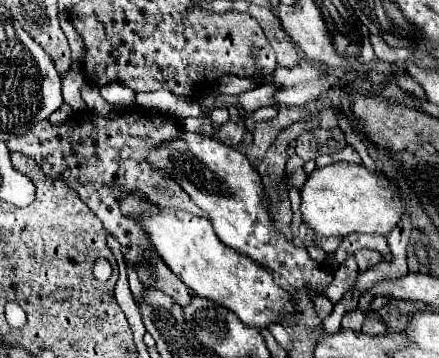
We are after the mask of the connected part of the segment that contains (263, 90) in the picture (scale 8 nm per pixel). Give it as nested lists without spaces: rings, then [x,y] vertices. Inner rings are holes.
[[[268,80],[266,84],[260,84],[258,88],[250,90],[250,92],[242,92],[242,94],[236,94],[236,96],[226,96],[226,94],[220,94],[218,96],[218,106],[228,106],[228,104],[240,104],[242,110],[246,114],[252,114],[254,110],[262,108],[262,106],[272,106],[274,102],[274,94],[276,92],[276,86],[272,86],[272,80]]]

